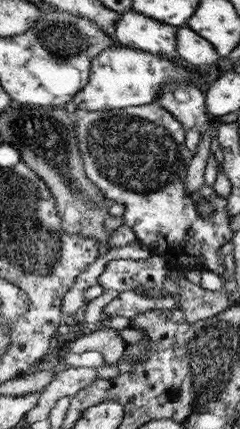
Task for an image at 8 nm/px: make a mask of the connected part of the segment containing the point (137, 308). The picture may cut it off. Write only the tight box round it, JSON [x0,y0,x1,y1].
[105,290,179,319]

